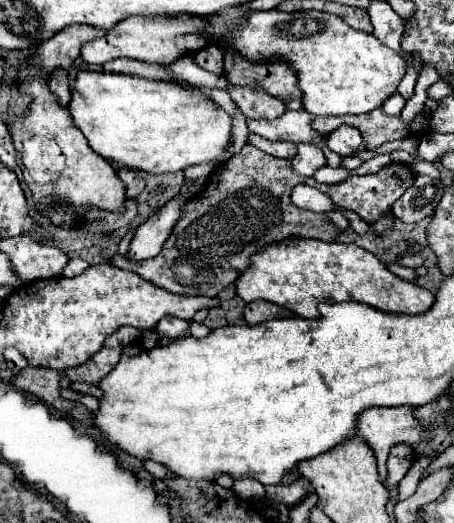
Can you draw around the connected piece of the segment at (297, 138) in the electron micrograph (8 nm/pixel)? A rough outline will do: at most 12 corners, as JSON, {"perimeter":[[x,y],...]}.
{"perimeter":[[286,110],[276,120],[248,120],[248,130],[266,140],[312,142],[326,150],[328,164],[340,156],[326,138],[310,130],[312,114]]}

